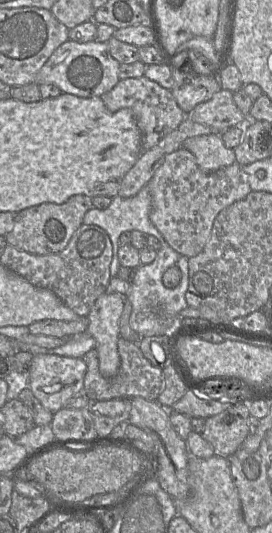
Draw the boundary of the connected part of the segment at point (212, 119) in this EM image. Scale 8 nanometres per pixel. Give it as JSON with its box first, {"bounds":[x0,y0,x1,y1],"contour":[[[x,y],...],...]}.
{"bounds":[187,89,248,133],"contour":[[[220,89],[210,100],[196,105],[187,117],[213,128],[215,133],[245,126],[248,119],[235,104],[233,92],[225,89]]]}

